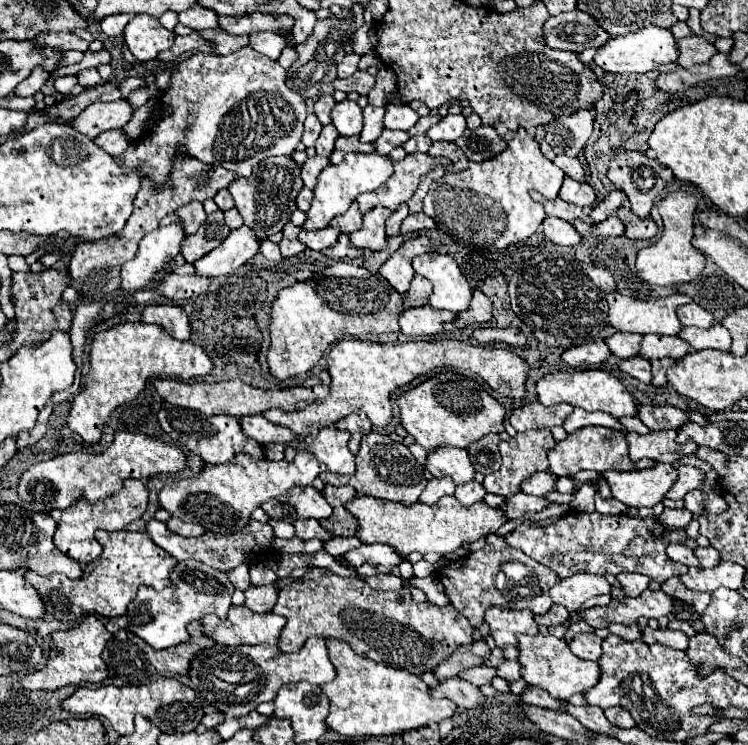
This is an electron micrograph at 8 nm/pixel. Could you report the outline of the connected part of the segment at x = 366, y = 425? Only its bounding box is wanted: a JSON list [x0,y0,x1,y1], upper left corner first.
[334,410,372,454]

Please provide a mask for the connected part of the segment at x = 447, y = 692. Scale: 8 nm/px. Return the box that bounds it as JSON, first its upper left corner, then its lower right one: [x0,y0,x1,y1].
[430,678,484,708]

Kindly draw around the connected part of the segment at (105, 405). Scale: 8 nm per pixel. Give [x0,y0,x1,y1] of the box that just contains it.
[66,304,212,444]

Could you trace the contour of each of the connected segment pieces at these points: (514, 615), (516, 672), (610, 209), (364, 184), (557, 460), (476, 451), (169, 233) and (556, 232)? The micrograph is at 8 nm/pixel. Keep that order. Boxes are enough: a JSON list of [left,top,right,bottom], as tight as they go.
[[484,606,538,648],[496,660,520,682],[590,190,626,222],[304,152,394,230],[548,428,656,476],[466,434,500,476],[122,222,184,296],[542,216,582,246]]

